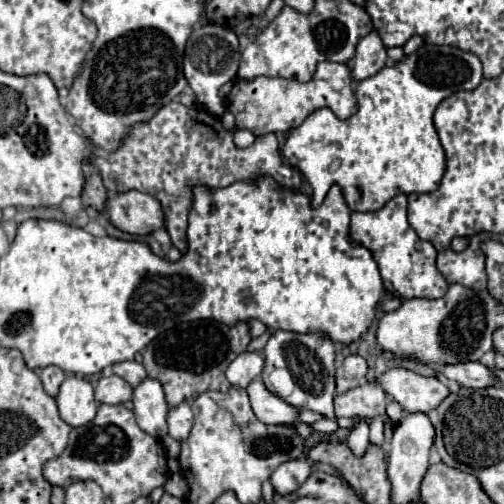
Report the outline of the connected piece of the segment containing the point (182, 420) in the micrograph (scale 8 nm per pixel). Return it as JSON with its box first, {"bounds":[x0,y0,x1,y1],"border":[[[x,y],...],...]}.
{"bounds":[168,402,192,440],"border":[[[182,402],[176,408],[170,408],[168,412],[168,428],[170,436],[176,440],[184,440],[190,434],[192,428],[192,408],[188,402]]]}

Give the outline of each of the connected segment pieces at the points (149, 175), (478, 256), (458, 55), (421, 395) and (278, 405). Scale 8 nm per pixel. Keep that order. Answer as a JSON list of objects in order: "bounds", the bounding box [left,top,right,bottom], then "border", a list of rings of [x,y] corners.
[{"bounds":[90,100,302,252],"border":[[[176,100],[162,106],[148,122],[136,122],[124,136],[118,150],[108,156],[94,156],[90,162],[100,172],[108,196],[126,190],[138,190],[154,196],[164,212],[164,228],[180,252],[186,252],[186,224],[192,204],[190,188],[194,184],[222,188],[230,182],[246,180],[258,174],[268,174],[288,188],[300,188],[302,182],[300,172],[296,170],[294,184],[294,168],[282,162],[274,133],[257,137],[248,148],[238,148],[234,144],[234,130],[224,128],[220,118],[210,116],[200,106],[188,108]]]},{"bounds":[436,234,486,290],"border":[[[476,234],[470,240],[470,246],[464,252],[442,250],[438,252],[436,266],[446,278],[448,284],[462,284],[472,290],[484,290],[484,254],[480,244],[486,240],[486,234]]]},{"bounds":[282,44,482,210],"border":[[[424,44],[374,76],[358,82],[358,112],[340,120],[330,108],[312,112],[290,132],[282,154],[312,186],[312,206],[320,206],[332,184],[340,184],[350,210],[380,210],[398,192],[432,192],[438,188],[446,158],[434,128],[436,106],[458,90],[474,90],[482,82],[476,54],[454,46]]]},{"bounds":[380,368,450,412],"border":[[[390,368],[380,376],[380,384],[408,412],[430,412],[450,394],[436,376],[420,376],[406,368]]]},{"bounds":[246,378,298,424],"border":[[[260,378],[252,380],[246,392],[250,398],[250,406],[260,422],[264,424],[294,424],[296,422],[298,410],[286,404],[282,398],[268,392]]]}]

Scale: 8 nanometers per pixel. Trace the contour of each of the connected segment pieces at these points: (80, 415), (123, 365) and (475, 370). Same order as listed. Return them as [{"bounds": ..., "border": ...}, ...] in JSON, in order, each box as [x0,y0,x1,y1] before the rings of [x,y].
[{"bounds":[58,376,96,426],"border":[[[68,376],[58,392],[58,410],[66,424],[82,426],[88,424],[96,416],[96,402],[94,402],[94,388],[86,378]]]},{"bounds":[112,360,146,386],"border":[[[128,360],[128,362],[116,362],[112,364],[112,372],[122,376],[128,384],[136,386],[146,378],[146,370],[142,364],[138,364],[136,360]]]},{"bounds":[438,362,498,390],"border":[[[460,362],[460,364],[440,366],[438,374],[446,376],[448,380],[456,380],[460,386],[476,388],[476,390],[498,382],[498,378],[480,362]]]}]

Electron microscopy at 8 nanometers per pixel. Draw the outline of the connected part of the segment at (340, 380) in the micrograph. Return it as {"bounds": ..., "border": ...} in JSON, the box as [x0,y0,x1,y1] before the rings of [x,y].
{"bounds":[336,354,368,394],"border":[[[358,354],[348,356],[344,360],[344,364],[336,370],[338,394],[364,384],[366,382],[366,372],[368,372],[368,364],[366,364],[366,360],[362,356],[358,356]]]}

